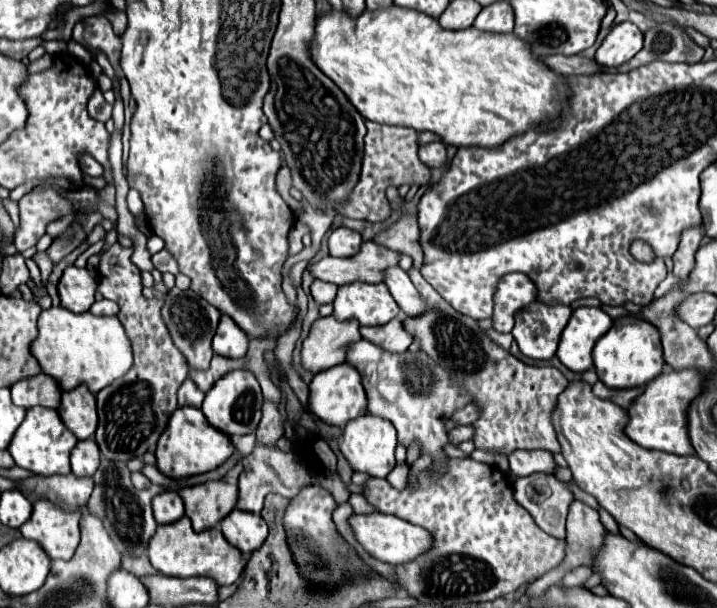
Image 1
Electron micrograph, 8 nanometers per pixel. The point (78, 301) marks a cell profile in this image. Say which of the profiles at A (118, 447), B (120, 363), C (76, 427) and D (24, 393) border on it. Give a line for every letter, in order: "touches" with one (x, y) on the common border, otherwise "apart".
A: touches (98, 281)
B: touches (72, 311)
C: apart
D: apart

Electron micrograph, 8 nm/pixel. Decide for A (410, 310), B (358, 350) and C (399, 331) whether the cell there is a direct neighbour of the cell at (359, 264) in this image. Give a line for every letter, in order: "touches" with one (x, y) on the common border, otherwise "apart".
A: touches (388, 269)
B: apart
C: apart

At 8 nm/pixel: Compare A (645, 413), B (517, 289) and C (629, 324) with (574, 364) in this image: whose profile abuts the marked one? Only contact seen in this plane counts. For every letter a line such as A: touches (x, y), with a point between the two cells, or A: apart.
A: apart
B: apart
C: touches (596, 341)

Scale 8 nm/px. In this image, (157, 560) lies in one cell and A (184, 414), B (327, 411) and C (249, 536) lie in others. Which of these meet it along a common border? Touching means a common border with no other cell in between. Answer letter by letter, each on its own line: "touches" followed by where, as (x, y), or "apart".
A: apart
B: apart
C: touches (230, 542)

